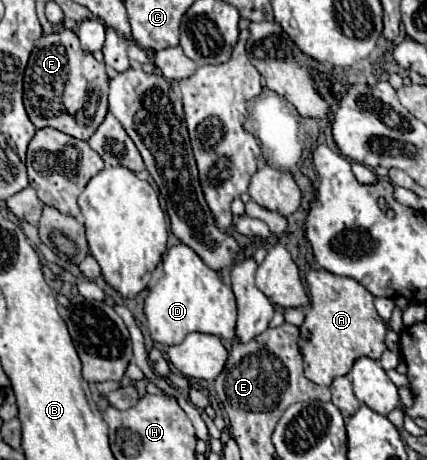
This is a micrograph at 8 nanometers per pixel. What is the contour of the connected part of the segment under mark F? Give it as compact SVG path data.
M62 30L62 32L42 36L36 42L36 46L30 54L26 72L24 72L24 108L36 128L50 126L50 128L56 128L68 136L78 138L78 140L88 140L90 134L94 134L94 130L100 126L102 118L108 112L106 94L108 94L106 66L102 62L96 62L92 54L86 54L80 48L78 36L72 30Z

